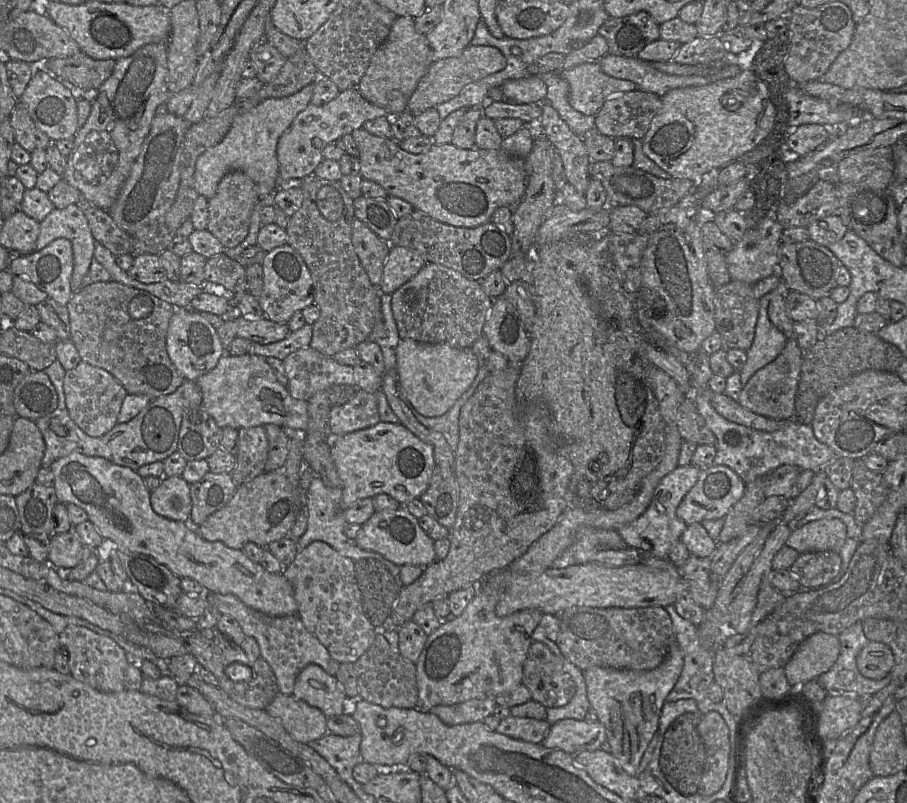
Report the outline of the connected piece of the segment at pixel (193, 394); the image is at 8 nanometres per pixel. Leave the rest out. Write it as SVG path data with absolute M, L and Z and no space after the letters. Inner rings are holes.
M59 361L53 362L44 372L49 376L58 394L58 407L49 416L37 419L35 424L40 429L46 449L42 459L42 468L50 468L59 458L73 452L86 456L102 457L123 467L137 471L141 466L157 461L164 461L177 450L177 442L182 418L189 408L200 407L202 393L194 381L185 380L176 391L152 401L134 418L126 423L117 423L110 431L100 437L91 437L83 432L71 419L66 407L64 377L66 370ZM57 418L64 426L66 435L60 436L51 428L50 420Z

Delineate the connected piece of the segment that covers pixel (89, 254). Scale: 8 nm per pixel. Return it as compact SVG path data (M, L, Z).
M71 204L63 209L55 208L40 221L36 251L59 238L65 238L72 243L74 259L72 283L73 289L77 291L89 270L96 246L88 220L77 204Z

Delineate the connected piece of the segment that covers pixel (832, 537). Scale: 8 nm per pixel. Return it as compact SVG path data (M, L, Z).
M835 518L810 521L796 528L785 545L800 553L810 551L834 551L841 549L847 540L845 524Z

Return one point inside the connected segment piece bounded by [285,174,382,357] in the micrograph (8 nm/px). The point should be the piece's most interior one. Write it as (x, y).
(320, 231)

